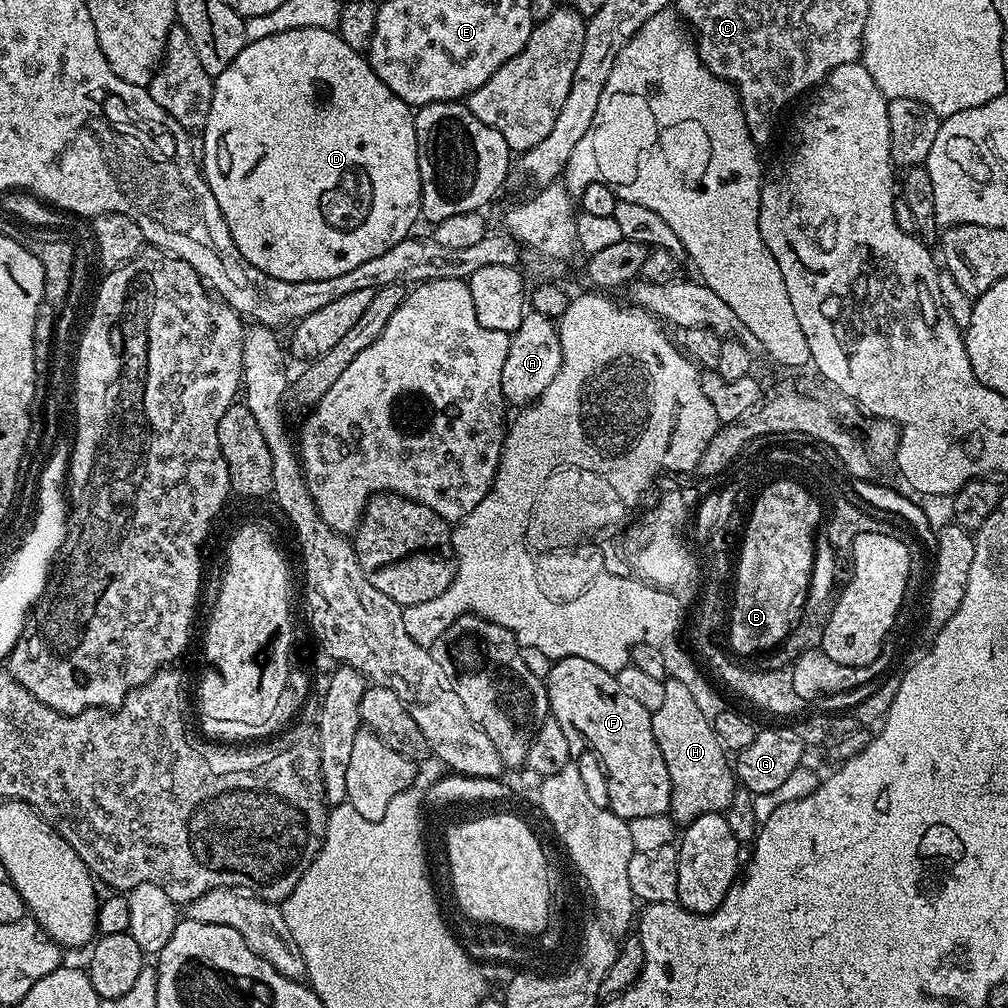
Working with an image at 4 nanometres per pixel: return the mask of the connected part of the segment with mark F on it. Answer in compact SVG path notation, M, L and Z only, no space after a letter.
M562 658L555 661L550 670L546 681L548 689L548 706L550 709L551 719L558 722L558 726L562 726L562 734L566 734L566 742L573 750L579 749L580 736L600 755L600 760L604 763L604 776L608 779L608 800L607 807L612 809L614 814L618 814L624 820L630 821L634 818L645 817L646 815L662 815L670 809L670 794L672 793L672 783L670 782L670 774L666 770L666 762L662 758L662 750L658 750L658 742L654 742L654 730L652 729L652 714L646 710L646 706L640 705L635 698L630 698L630 694L626 694L626 690L622 690L622 686L618 686L615 675L606 670L602 670L602 666L594 666L594 662L586 662L586 658Z

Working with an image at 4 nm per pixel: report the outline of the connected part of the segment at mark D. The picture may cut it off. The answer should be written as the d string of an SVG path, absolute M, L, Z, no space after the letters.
M299 28L298 30L286 30L282 34L270 34L266 38L248 40L244 49L238 54L238 58L234 58L234 62L230 62L230 66L226 66L226 70L222 70L222 74L218 74L214 78L210 114L206 118L203 134L202 153L204 152L204 160L202 156L202 171L218 206L222 210L222 218L226 218L226 226L234 238L234 246L242 254L242 258L246 258L246 262L250 262L250 266L262 270L262 274L266 274L270 278L282 278L286 282L314 282L326 278L338 278L342 274L346 274L346 270L354 270L354 266L362 266L362 262L370 262L370 258L378 258L378 254L386 254L386 250L390 250L390 246L398 246L398 242L409 239L411 232L408 231L415 226L416 219L418 221L421 219L418 138L416 137L416 117L413 109L405 100L398 98L398 94L394 94L390 90L390 86L386 86L386 82L382 82L382 78L378 78L378 74L374 74L374 70L368 65L367 59L361 53L356 52L350 46L346 46L346 42L340 37L339 31Z

